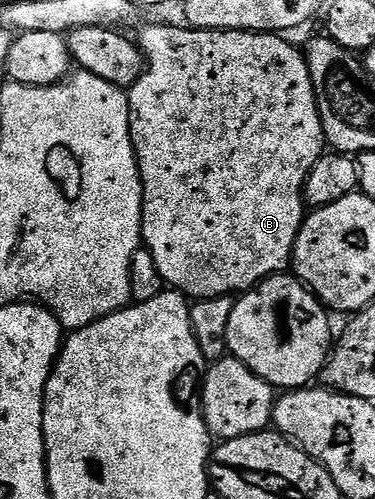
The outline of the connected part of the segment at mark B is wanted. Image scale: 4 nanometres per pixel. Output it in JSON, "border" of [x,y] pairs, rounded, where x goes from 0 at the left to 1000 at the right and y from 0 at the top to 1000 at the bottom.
{"border":[[[400,48],[363,72],[363,86],[389,118],[389,136],[368,162],[341,178],[347,275],[379,359],[379,485],[387,503],[400,503],[400,521],[411,527],[413,541],[453,567],[445,571],[456,579],[483,585],[499,597],[552,601],[661,585],[709,555],[760,547],[776,535],[784,487],[811,439],[805,383],[832,333],[843,333],[848,319],[872,303],[875,291],[853,244],[816,114],[797,98],[792,104],[763,76],[725,64],[483,54]]]}

